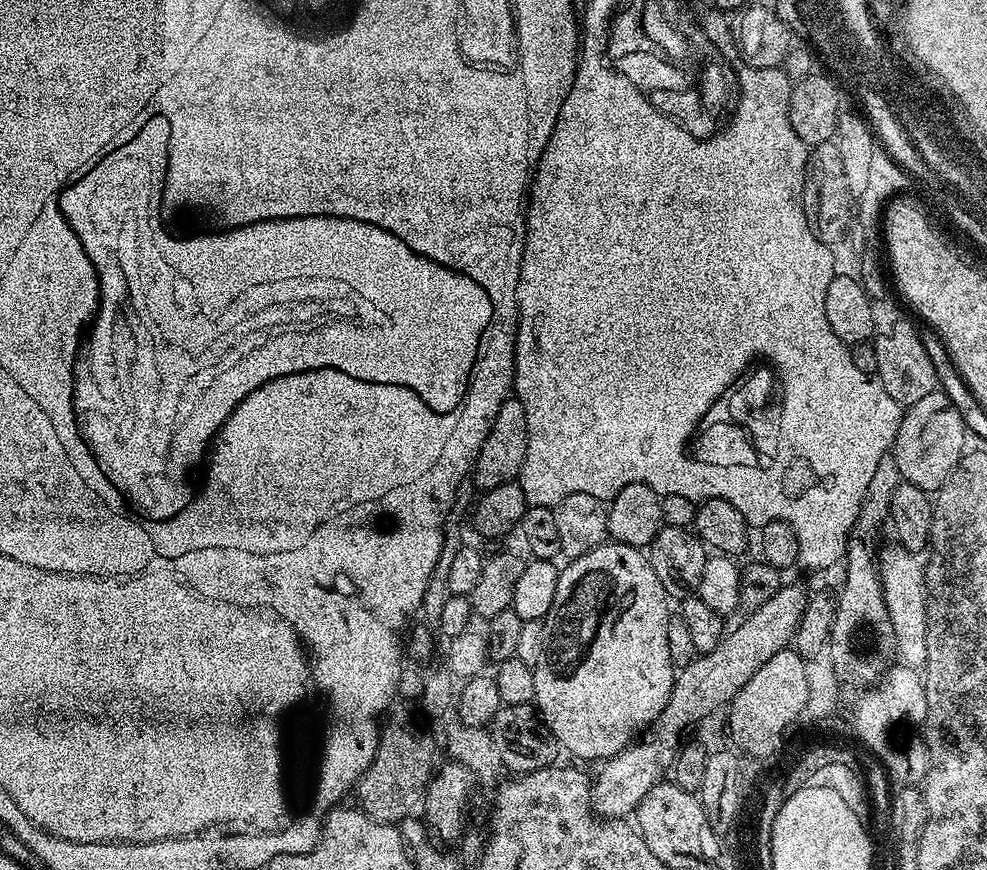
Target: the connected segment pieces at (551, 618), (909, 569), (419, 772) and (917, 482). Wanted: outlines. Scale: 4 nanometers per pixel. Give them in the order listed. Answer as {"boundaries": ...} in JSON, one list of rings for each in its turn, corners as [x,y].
{"boundaries":[[[[605,542],[586,554],[569,559],[567,563],[568,565],[563,565],[560,568],[558,590],[554,594],[554,606],[550,606],[547,616],[543,619],[546,638],[542,645],[542,654],[538,657],[535,668],[532,669],[534,694],[536,695],[534,704],[544,725],[550,729],[552,737],[556,739],[557,745],[563,751],[565,748],[570,755],[577,756],[580,760],[603,762],[609,760],[611,756],[619,754],[623,748],[627,748],[629,744],[633,743],[641,733],[651,728],[652,723],[664,713],[670,702],[672,687],[677,674],[677,669],[673,668],[670,662],[670,646],[666,646],[666,626],[670,615],[670,609],[668,609],[670,600],[664,591],[662,582],[658,582],[658,574],[654,574],[647,555],[641,549],[632,548],[628,544]]],[[[900,545],[886,548],[877,555],[880,569],[880,585],[883,588],[883,600],[887,606],[889,631],[892,632],[897,659],[908,668],[923,669],[926,662],[926,612],[924,565],[915,553],[908,552]]],[[[393,703],[387,713],[380,729],[377,752],[370,766],[354,785],[354,796],[360,799],[360,811],[383,824],[399,825],[401,820],[407,820],[415,813],[412,812],[415,808],[417,811],[421,807],[424,793],[428,790],[428,784],[432,781],[438,764],[436,744],[416,721],[417,709],[400,703]]],[[[935,390],[908,406],[894,445],[901,481],[923,488],[929,494],[935,493],[948,481],[948,475],[956,469],[956,464],[964,455],[964,436],[966,429],[963,418],[941,390]]]]}

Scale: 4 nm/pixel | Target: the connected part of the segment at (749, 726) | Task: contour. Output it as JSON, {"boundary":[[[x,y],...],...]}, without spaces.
{"boundary":[[[791,647],[783,648],[738,694],[733,698],[728,712],[728,728],[732,731],[731,743],[742,750],[765,753],[773,749],[785,739],[781,729],[789,724],[792,717],[799,712],[804,702],[805,682],[804,673],[809,665]]]}

